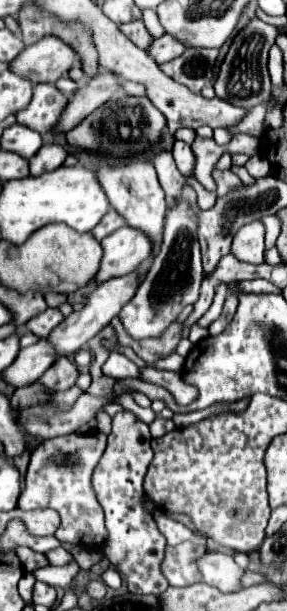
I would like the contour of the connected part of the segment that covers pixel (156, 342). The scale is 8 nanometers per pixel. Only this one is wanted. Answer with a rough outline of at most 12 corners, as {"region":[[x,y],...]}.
{"region":[[119,317],[111,321],[120,344],[147,363],[171,355],[181,339],[181,323],[171,323],[161,337],[131,339]]}

